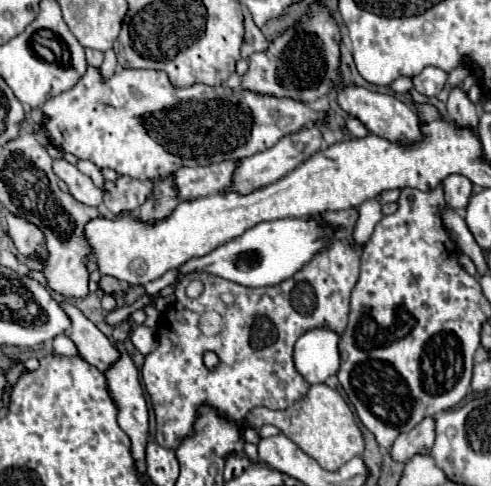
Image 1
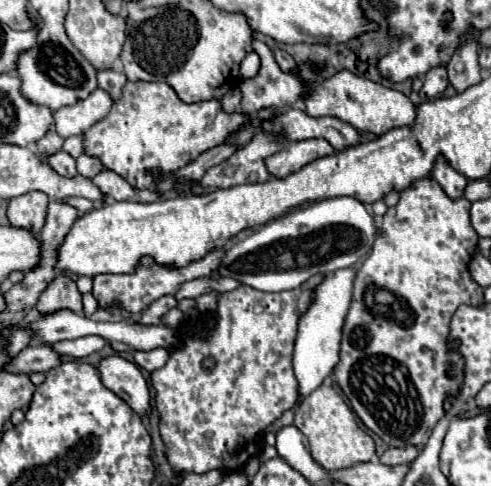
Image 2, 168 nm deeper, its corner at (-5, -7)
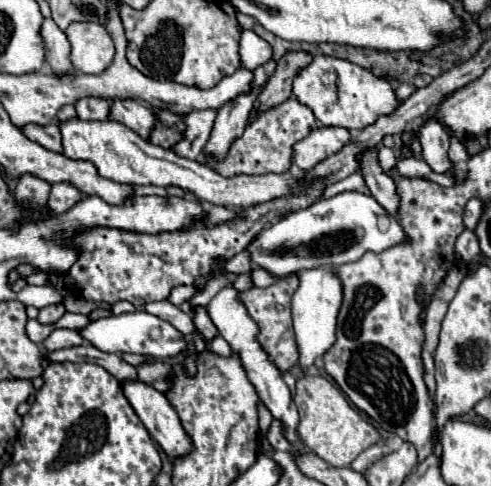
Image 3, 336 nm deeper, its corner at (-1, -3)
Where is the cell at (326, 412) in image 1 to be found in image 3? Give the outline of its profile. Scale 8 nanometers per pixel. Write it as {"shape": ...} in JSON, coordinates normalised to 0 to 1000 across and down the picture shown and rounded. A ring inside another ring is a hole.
{"shape":[[[658,774],[605,778],[601,831],[609,840],[605,897],[633,930],[654,938],[674,959],[711,959],[739,926],[776,905],[768,881],[747,860],[739,860],[739,852],[719,840],[707,819]]]}

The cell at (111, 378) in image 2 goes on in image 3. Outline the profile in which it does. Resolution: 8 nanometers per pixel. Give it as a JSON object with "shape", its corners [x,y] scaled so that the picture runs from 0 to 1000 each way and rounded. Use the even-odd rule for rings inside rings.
{"shape":[[[279,782],[279,786],[251,786],[246,794],[251,794],[251,807],[255,807],[263,831],[267,831],[271,844],[279,848],[283,864],[295,872],[299,889],[308,893],[308,901],[332,922],[332,930],[336,930],[348,947],[352,947],[352,942],[369,942],[369,938],[377,938],[377,934],[389,930],[389,922],[393,922],[389,901],[381,897],[381,889],[377,889],[369,864],[365,864],[356,840],[348,835],[348,827],[344,827],[328,807],[320,807],[316,798],[299,794],[299,790],[283,786],[283,782]]]}

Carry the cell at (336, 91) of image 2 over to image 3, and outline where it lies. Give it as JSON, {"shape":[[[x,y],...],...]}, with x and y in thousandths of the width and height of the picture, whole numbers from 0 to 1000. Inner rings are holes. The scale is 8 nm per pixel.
{"shape":[[[642,115],[597,165],[597,189],[605,206],[629,218],[642,243],[658,259],[699,259],[711,267],[739,267],[756,259],[772,239],[796,235],[809,222],[804,185],[788,165],[760,156],[752,144],[715,132],[711,123],[678,115]]]}

